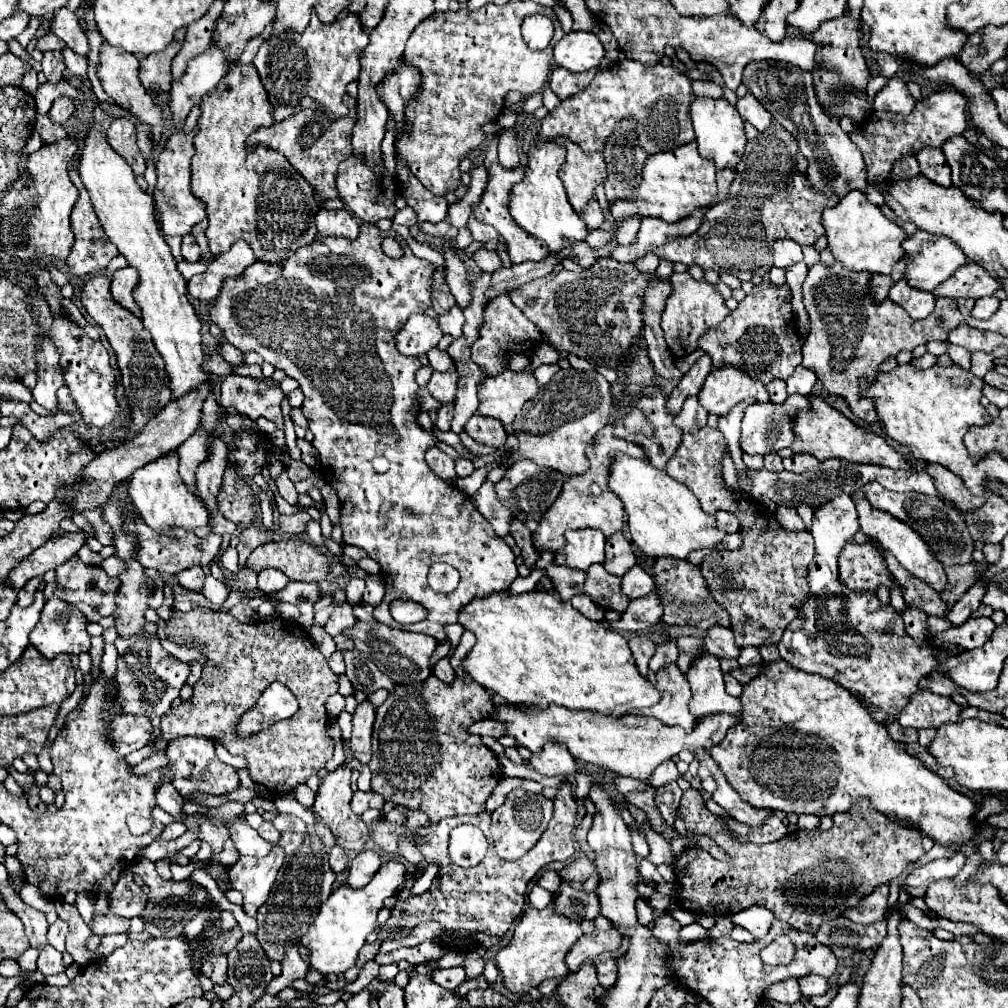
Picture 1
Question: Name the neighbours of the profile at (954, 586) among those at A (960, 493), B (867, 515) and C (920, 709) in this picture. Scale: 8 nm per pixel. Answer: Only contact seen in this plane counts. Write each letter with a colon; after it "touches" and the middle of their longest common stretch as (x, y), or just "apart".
A: apart
B: touches (946, 581)
C: apart

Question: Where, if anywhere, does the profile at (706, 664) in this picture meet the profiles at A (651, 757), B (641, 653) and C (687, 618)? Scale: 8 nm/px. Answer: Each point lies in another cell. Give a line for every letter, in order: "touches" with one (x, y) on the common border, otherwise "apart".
A: touches (719, 713)
B: apart
C: apart

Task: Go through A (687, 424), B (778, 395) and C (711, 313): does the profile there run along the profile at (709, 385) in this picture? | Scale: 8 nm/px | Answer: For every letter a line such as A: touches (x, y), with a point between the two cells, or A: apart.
A: touches (701, 405)
B: touches (768, 393)
C: apart

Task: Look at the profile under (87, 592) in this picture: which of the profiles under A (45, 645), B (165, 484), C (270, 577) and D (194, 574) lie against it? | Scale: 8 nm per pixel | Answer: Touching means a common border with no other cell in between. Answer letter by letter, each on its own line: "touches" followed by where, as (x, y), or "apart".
A: touches (72, 607)
B: apart
C: apart
D: apart

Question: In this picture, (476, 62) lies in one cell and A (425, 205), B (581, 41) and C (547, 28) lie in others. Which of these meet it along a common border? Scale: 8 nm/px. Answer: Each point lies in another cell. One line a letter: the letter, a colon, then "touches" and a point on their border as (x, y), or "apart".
A: touches (417, 177)
B: touches (553, 49)
C: touches (551, 37)

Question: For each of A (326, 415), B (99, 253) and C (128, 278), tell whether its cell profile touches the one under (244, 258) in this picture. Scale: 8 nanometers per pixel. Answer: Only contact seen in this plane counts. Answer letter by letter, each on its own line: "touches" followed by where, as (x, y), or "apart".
A: touches (232, 277)
B: apart
C: apart

